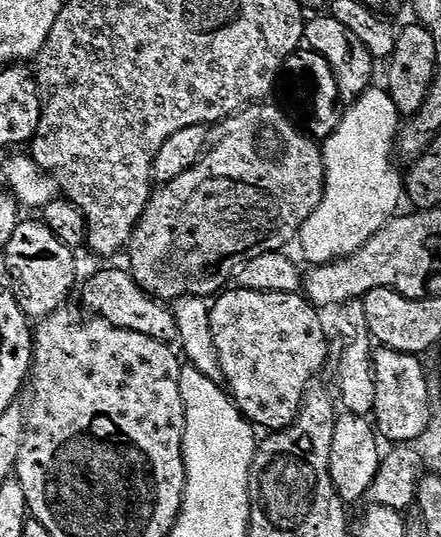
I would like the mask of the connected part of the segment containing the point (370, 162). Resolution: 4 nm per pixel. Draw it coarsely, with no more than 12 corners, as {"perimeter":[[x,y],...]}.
{"perimeter":[[371,86],[321,145],[326,189],[296,237],[311,265],[399,211],[400,113]]}

